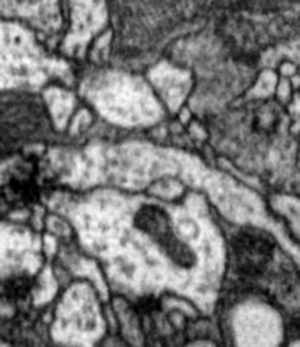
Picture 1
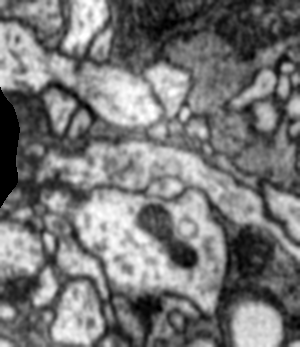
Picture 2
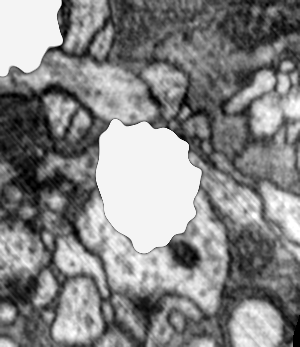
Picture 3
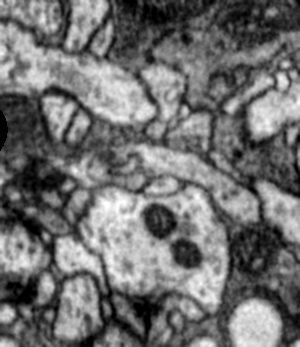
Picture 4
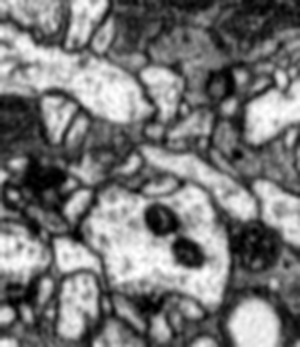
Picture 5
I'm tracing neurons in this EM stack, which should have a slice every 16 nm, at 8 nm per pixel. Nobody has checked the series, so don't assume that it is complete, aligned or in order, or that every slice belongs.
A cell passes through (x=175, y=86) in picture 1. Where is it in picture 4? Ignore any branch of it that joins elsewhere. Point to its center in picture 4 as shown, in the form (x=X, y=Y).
(x=167, y=85)

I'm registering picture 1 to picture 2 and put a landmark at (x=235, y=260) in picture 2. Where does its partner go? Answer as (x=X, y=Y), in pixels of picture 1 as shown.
(x=235, y=260)

